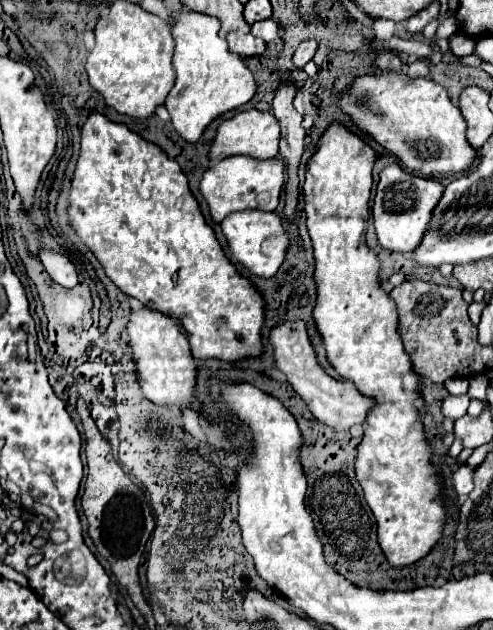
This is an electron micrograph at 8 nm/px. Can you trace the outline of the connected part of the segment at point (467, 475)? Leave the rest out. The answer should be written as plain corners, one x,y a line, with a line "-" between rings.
467,464
459,466
455,470
455,474
453,474
453,486
455,486
455,490
457,490
459,496
467,496
473,490
473,486
475,486
473,484
473,474
475,474
475,470
469,468

